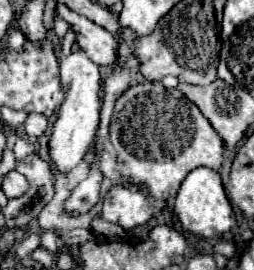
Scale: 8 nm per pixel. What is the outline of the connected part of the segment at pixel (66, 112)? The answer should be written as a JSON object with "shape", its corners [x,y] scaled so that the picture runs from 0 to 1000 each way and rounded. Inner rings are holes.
{"shape":[[[299,181],[276,204],[236,211],[236,293],[252,315],[252,381],[236,389],[228,448],[213,456],[205,515],[189,544],[197,544],[213,619],[268,641],[315,604],[339,552],[362,537],[378,507],[386,456],[394,456],[394,389],[402,389],[402,352],[394,352],[402,270],[394,248],[362,233],[323,181]]]}

